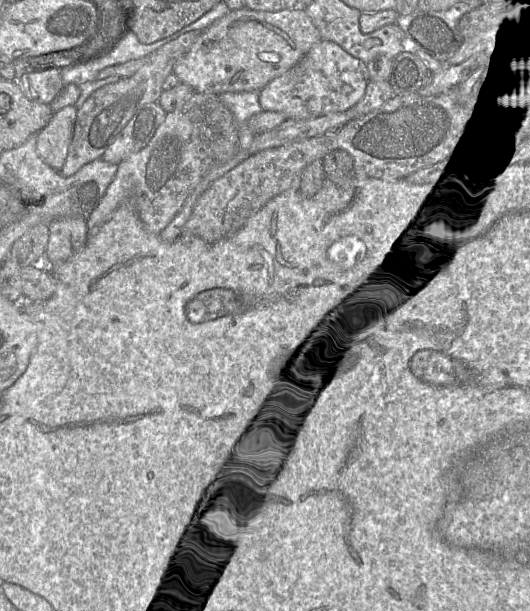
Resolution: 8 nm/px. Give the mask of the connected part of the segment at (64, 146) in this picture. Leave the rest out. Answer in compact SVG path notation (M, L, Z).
M75 105L65 106L54 113L48 124L38 133L38 155L57 171L63 167L69 152L77 110Z

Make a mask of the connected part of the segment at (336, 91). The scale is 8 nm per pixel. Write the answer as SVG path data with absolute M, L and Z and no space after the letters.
M322 39L295 66L259 91L259 103L262 111L280 112L295 120L312 119L351 109L365 96L369 82L366 63Z

